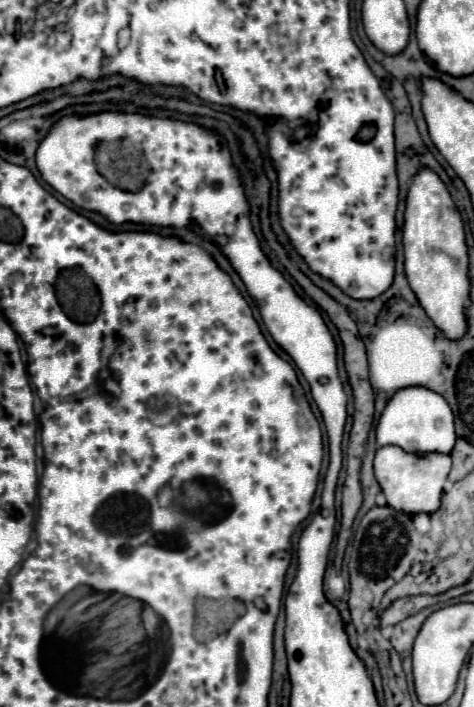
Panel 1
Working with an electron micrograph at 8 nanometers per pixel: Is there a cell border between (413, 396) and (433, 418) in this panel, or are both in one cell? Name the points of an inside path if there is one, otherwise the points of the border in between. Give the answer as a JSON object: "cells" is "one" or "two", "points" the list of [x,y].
{"cells":"one","points":[[421,408]]}

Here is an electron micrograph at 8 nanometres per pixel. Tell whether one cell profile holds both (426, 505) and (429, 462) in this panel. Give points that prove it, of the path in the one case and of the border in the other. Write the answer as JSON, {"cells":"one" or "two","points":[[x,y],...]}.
{"cells":"one","points":[[430,484]]}

